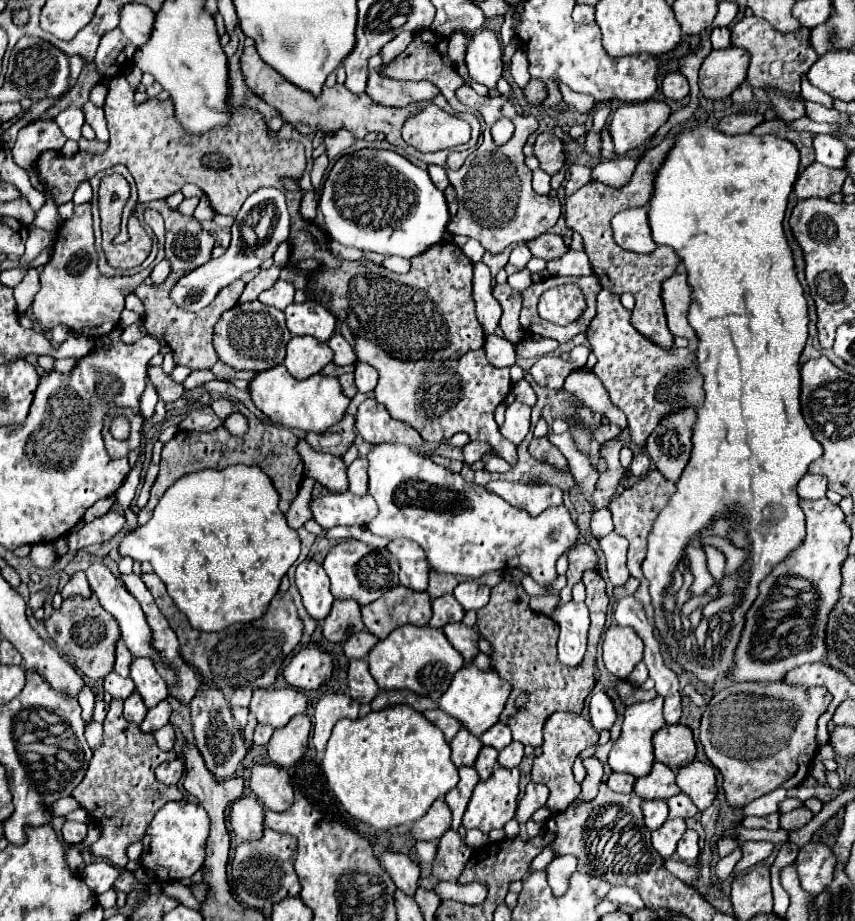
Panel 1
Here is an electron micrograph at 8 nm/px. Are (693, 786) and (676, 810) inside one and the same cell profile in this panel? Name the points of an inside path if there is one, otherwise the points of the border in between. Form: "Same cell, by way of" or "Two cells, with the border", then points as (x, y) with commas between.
Two cells, with the border (681, 793), (687, 794), (690, 797), (690, 800), (692, 800), (692, 802), (697, 806), (697, 809), (699, 811)

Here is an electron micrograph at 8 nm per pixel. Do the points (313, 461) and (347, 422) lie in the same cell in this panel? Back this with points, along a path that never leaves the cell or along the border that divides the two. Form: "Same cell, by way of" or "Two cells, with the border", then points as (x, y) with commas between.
Two cells, with the border (303, 435), (306, 439), (306, 442), (308, 442), (308, 444), (314, 450), (316, 450), (316, 452), (332, 454), (332, 456), (342, 457)

